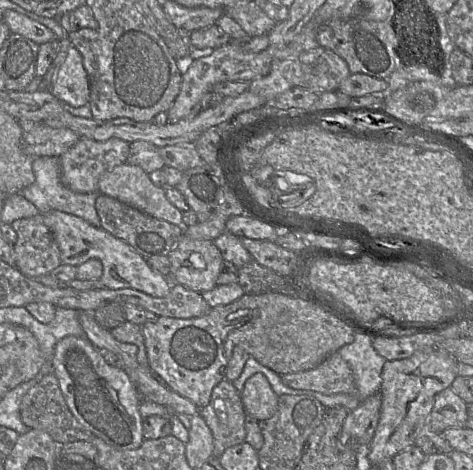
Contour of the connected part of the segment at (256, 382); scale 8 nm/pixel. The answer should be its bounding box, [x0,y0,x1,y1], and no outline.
[240,373,278,422]

